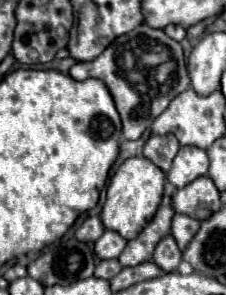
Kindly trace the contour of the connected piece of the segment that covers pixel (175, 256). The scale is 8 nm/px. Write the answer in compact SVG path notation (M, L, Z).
M168 234L164 240L160 240L160 244L154 250L152 260L164 270L164 272L172 272L174 268L178 268L180 260L182 260L182 252L176 246L176 240L172 234Z

